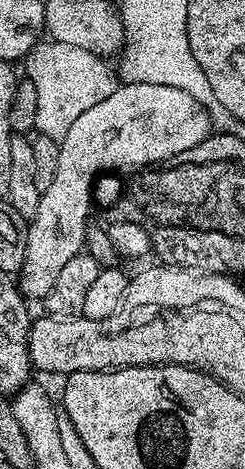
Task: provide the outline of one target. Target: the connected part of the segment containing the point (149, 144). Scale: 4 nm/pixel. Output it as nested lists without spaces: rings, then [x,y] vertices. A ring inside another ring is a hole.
[[[126,82],[117,85],[106,100],[82,112],[60,142],[54,180],[50,180],[50,188],[42,191],[38,212],[28,223],[26,260],[18,275],[20,293],[25,299],[47,299],[63,266],[85,249],[92,185],[103,170],[124,170],[131,162],[133,167],[143,168],[177,158],[190,148],[203,147],[213,130],[208,110],[194,96],[182,92],[182,88],[166,88],[166,84]]]

